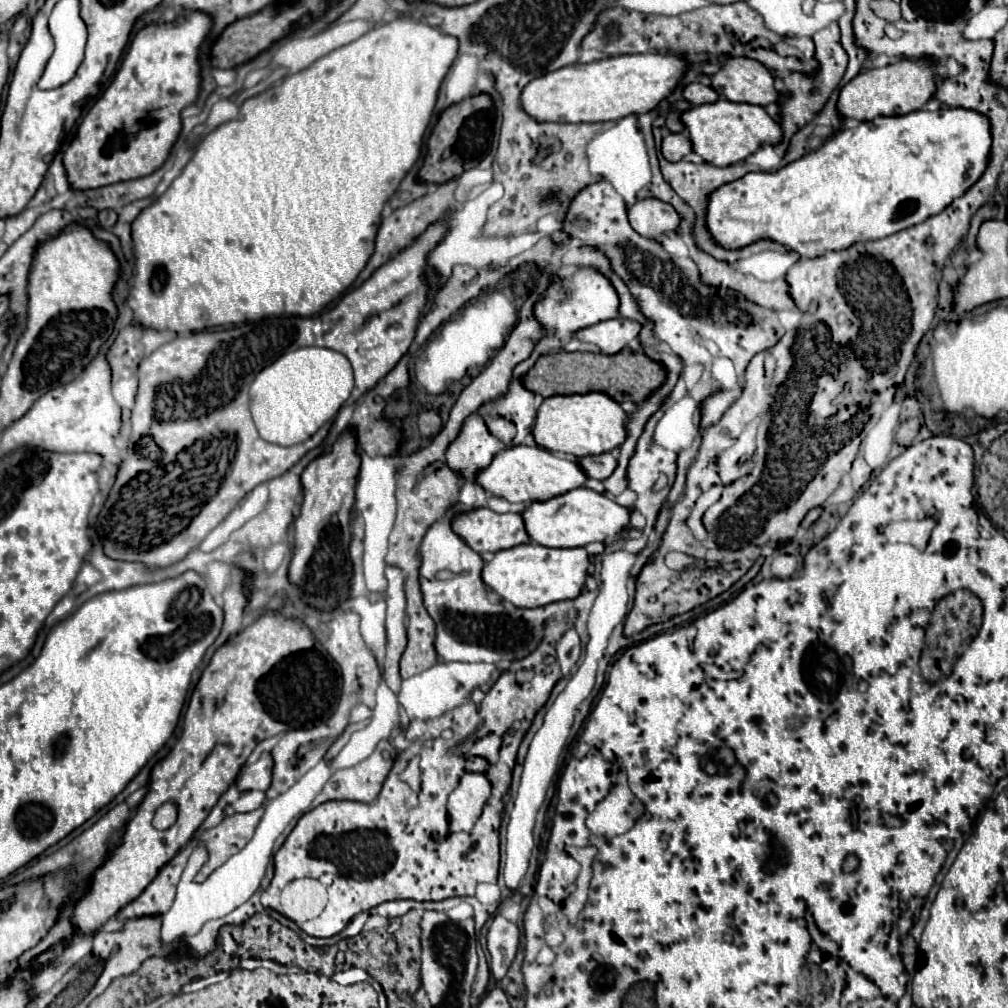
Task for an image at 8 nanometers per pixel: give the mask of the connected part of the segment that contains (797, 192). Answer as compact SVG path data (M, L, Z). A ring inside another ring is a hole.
M941 109L937 113L931 111L913 111L907 115L899 115L899 117L877 117L871 123L859 123L853 129L845 129L843 133L837 133L835 137L831 137L829 141L825 141L825 145L821 145L821 149L815 149L813 153L807 153L805 157L777 169L771 173L765 171L757 171L757 173L747 173L745 177L731 181L729 185L721 185L721 189L715 189L713 193L709 193L707 197L707 215L705 215L705 227L709 229L711 237L715 239L717 245L721 245L723 249L743 249L751 243L757 241L773 241L779 243L783 247L787 247L789 251L797 253L799 257L821 257L821 253L827 251L841 251L847 249L855 243L861 241L871 241L871 239L883 239L889 237L901 229L907 229L911 225L917 225L921 221L925 221L931 215L941 213L953 199L957 199L959 195L963 195L985 171L987 167L987 159L989 159L989 149L991 149L991 133L989 133L989 121L987 117L983 117L981 113L969 111L969 109Z

